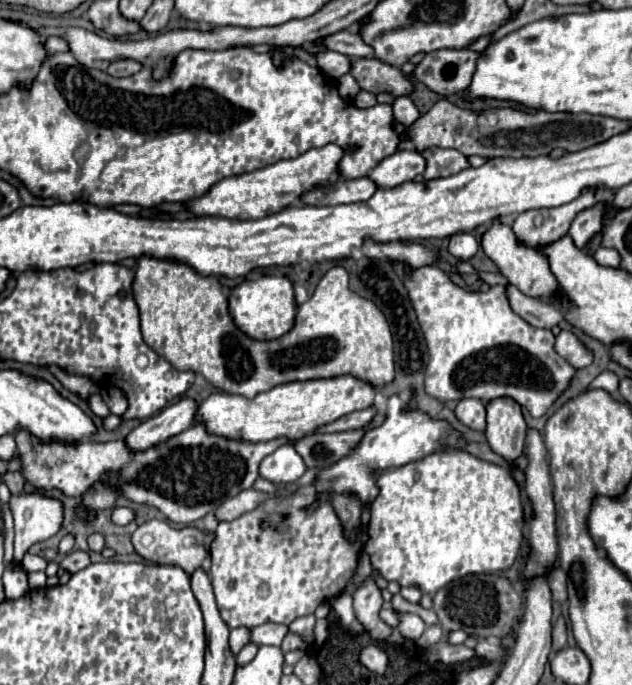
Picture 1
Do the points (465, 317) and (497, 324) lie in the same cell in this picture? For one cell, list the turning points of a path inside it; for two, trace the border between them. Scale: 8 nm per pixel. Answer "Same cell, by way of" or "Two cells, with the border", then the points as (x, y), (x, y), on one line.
Same cell, by way of (478, 317)

